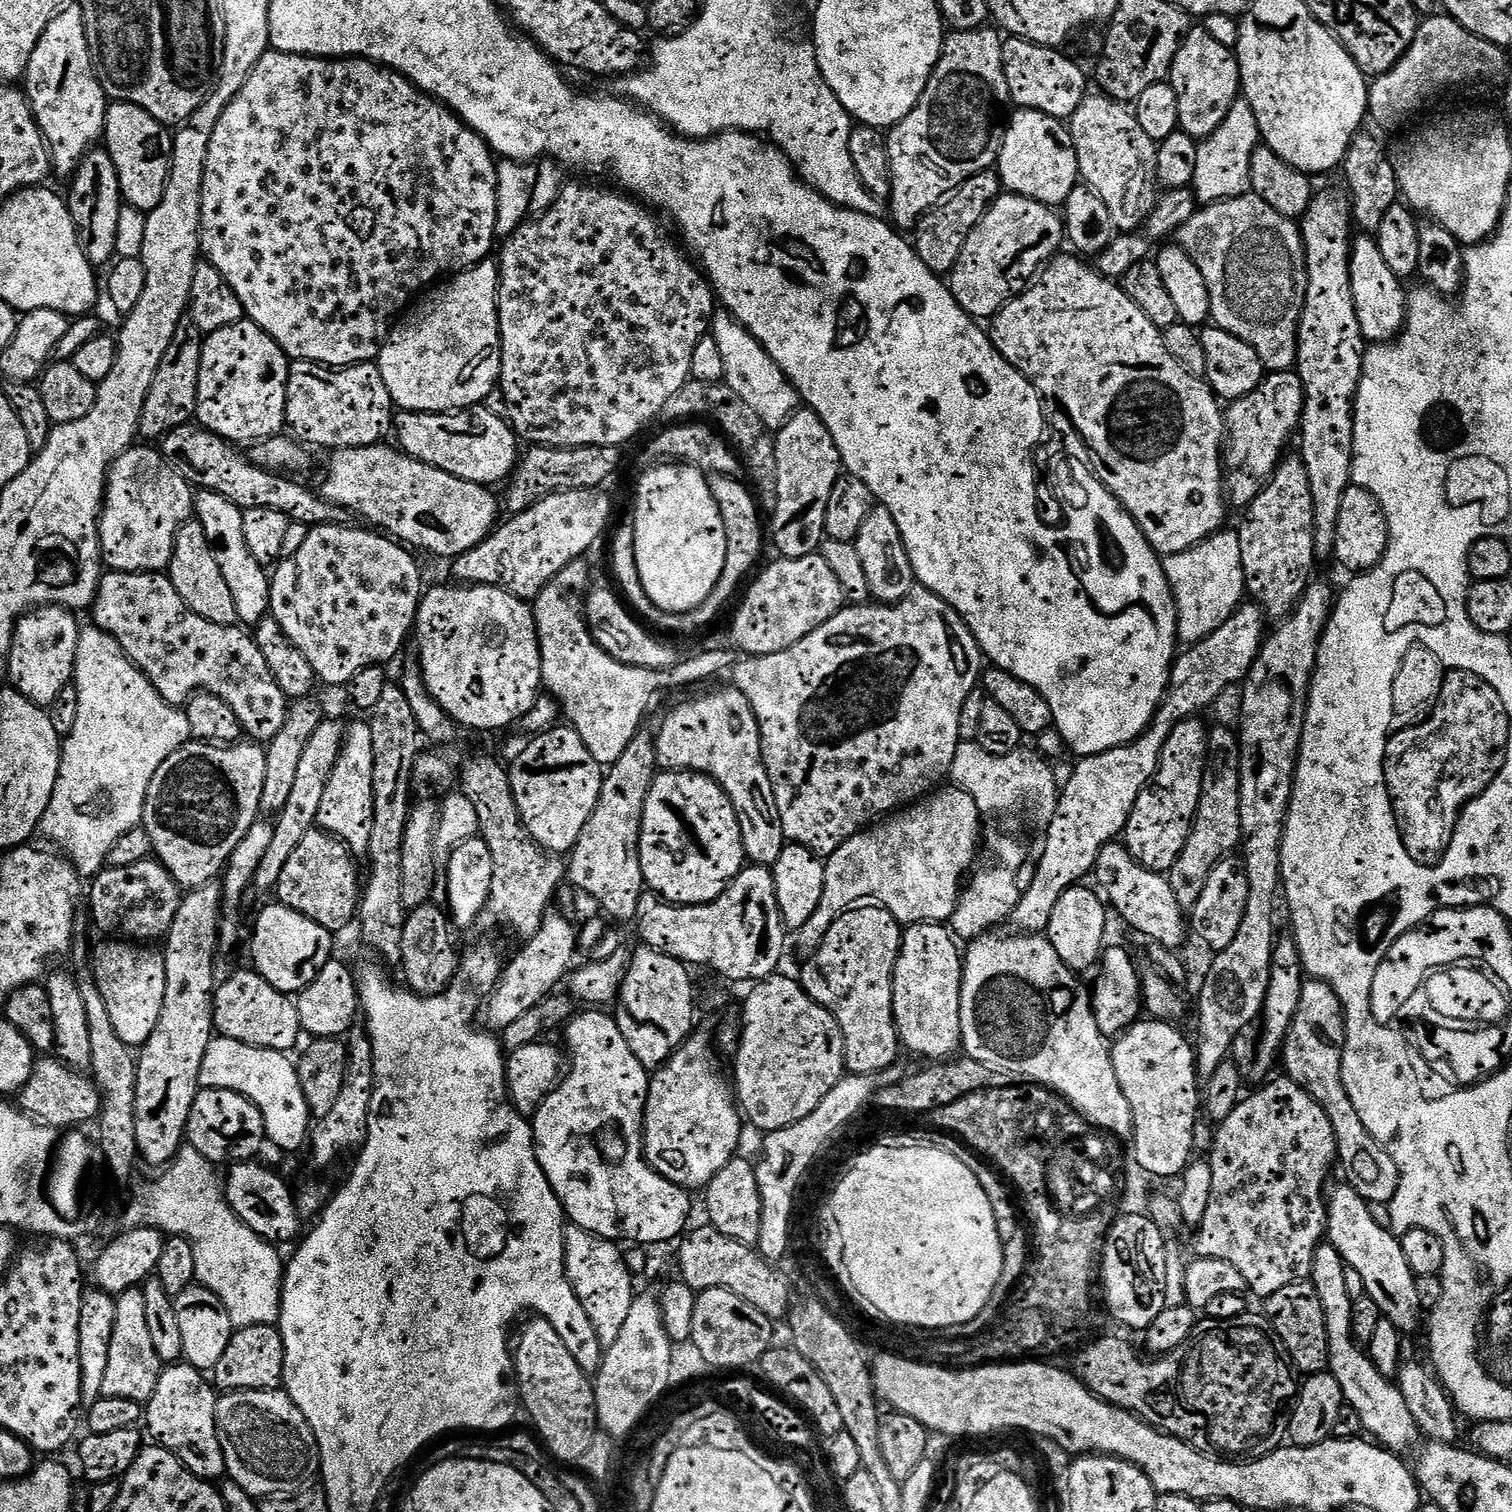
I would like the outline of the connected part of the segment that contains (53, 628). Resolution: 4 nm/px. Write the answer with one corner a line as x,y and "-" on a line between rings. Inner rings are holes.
49,606
26,612
16,621
16,631
12,634
12,653
8,655
7,679
10,681
11,687
42,709
51,709
51,704
58,703
60,695
67,688
69,691
70,685
73,683
76,675
78,638
82,631
81,625
76,625
76,620
77,617
68,609

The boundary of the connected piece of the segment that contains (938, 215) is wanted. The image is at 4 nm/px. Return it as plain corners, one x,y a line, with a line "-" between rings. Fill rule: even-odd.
995,171
979,172
978,175
970,178
951,196
941,200
935,208
931,208
924,213
921,219
916,221
914,247
918,258
926,264
932,273
951,273
953,266
956,265
962,254
962,246
966,246
966,238
970,238
974,226
978,226
978,222
982,222
982,218
988,213
988,208
993,200
1001,195
1001,192
1000,177

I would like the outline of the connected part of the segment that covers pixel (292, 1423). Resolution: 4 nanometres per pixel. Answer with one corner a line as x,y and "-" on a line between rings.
269,1390
267,1392
229,1392
221,1395
216,1401
216,1429
220,1435
220,1445
222,1446
222,1454
224,1455
224,1467
227,1479
233,1480
238,1486
242,1486
242,1490
246,1490
246,1494
270,1500
286,1500
307,1493
309,1491
307,1488
312,1483
317,1483
320,1474
320,1462
317,1459
318,1454
310,1454
310,1450
316,1450
316,1439
306,1422
306,1418
302,1414
302,1410
298,1410
298,1406
294,1406
294,1402
288,1396
287,1392
283,1390

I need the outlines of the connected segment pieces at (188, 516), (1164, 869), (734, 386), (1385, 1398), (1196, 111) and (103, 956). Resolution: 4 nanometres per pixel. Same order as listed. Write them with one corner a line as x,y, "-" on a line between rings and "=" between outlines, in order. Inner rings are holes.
133,446
108,473
104,510
100,517
102,560
114,572
160,574
172,563
176,535
194,516
194,488
152,446
=
1185,722
1166,742
1160,755
1158,770
1152,775
1152,780
1144,787
1142,794
1134,800
1134,810
1126,822
1122,833
1122,843
1130,855
1151,872
1167,874
1174,862
1178,861
1183,848
1190,838
1192,824
1195,822
1196,811
1200,809
1202,786
1204,785
1204,769
1208,760
1208,738
1206,728
1196,724
1200,722
=
720,310
713,315
710,335
718,342
718,351
722,353
722,362
726,366
723,383
728,384
730,390
734,390
734,394
738,394
738,398
742,398
742,402
746,402
746,406
758,414
758,418
762,418
769,430
779,430
801,407
799,392
757,340
727,311
=
1334,1342
1334,1371
1330,1373
1338,1382
1338,1386
1344,1395
1345,1405
1351,1411
1356,1412
1364,1424
1364,1432
1373,1441
1379,1442
1388,1451
1397,1454
1404,1454
1407,1448
1412,1448
1418,1439
1418,1431
1414,1416
1410,1414
1410,1409
1406,1406
1406,1401
1399,1392
1397,1385
1387,1376
1383,1376
1378,1370
1378,1366
1370,1366
1366,1362
1367,1353
1357,1344
1350,1346
1348,1342
=
1202,26
1193,27
1192,33
1178,50
1172,63
1170,83
1174,94
1178,94
1179,131
1197,142
1214,134
1242,96
1240,64
1236,61
1235,51
1214,42
=
110,940
100,944
92,952
90,962
97,989
105,1001
110,1022
118,1039
133,1048
140,1048
150,1038
164,1002
166,992
165,958
159,950
150,950
148,946

